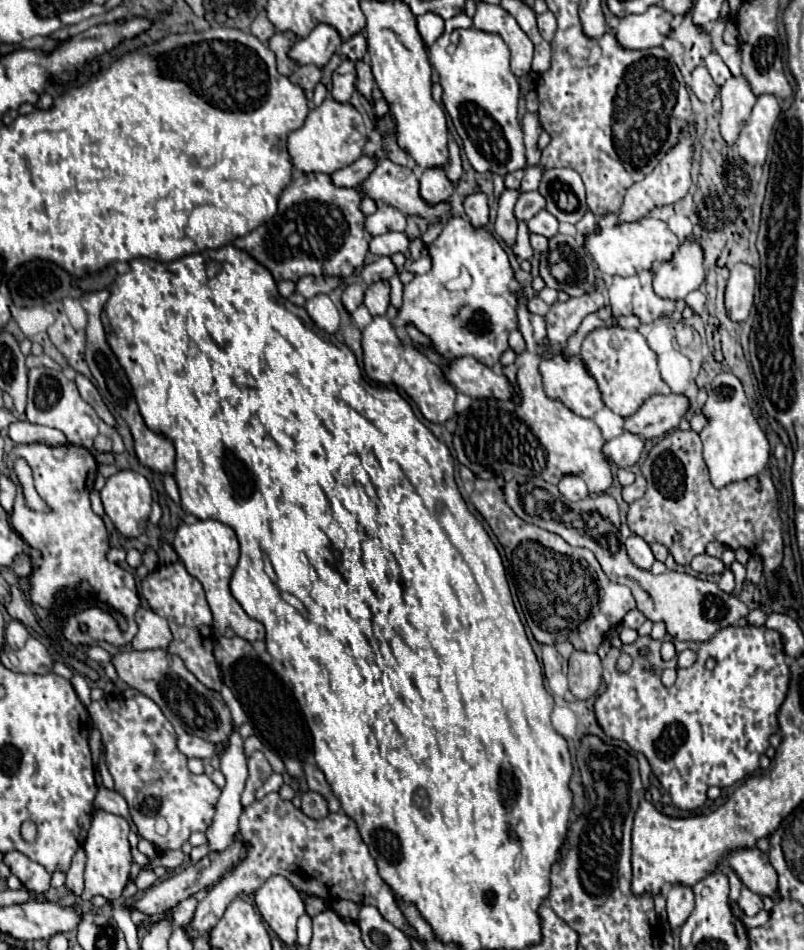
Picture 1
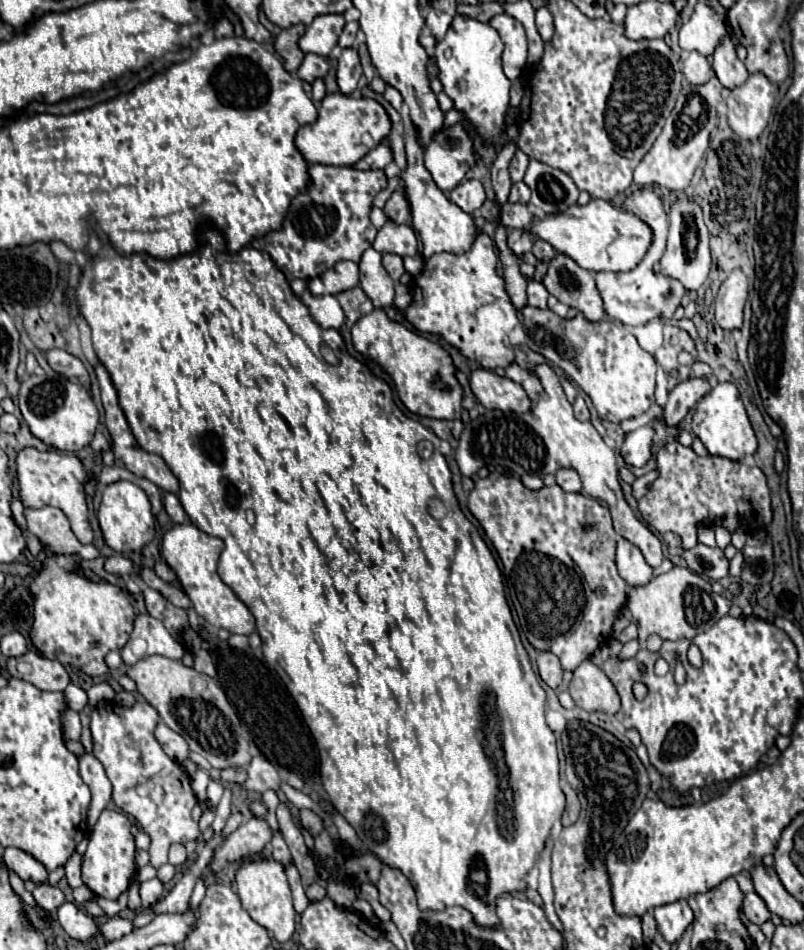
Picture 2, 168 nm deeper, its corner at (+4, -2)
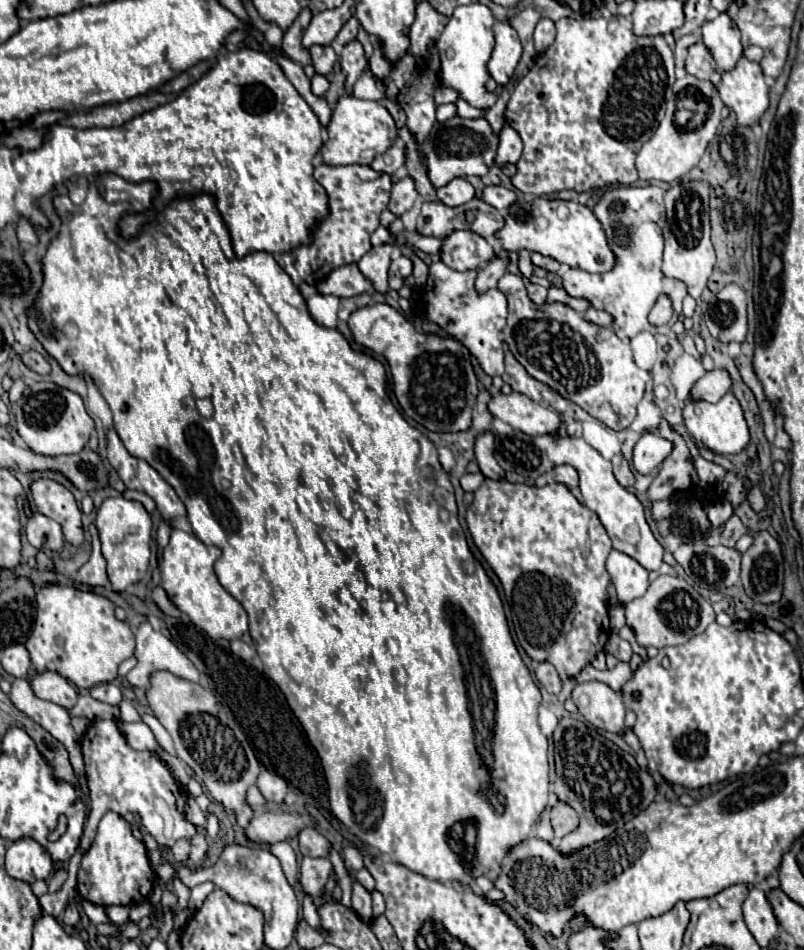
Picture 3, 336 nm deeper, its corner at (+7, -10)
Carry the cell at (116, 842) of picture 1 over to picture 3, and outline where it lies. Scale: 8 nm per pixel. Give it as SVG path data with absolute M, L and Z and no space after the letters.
M109 811L97 829L97 835L83 855L79 873L77 873L77 893L81 899L91 901L95 905L111 907L111 905L137 905L145 901L153 889L155 873L147 859L147 849L143 841L135 839L129 823L113 811Z

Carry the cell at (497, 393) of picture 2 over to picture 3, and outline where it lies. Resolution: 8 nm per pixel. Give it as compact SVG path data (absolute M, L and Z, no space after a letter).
M497 393L491 395L487 403L493 417L509 423L513 429L523 431L527 435L545 435L559 429L561 419L559 415L543 409L541 405L533 403L529 397L521 393Z

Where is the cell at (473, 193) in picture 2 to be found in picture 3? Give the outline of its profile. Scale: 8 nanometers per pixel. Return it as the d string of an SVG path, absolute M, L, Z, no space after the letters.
M453 179L451 183L447 183L445 187L437 189L437 197L441 199L441 203L445 203L447 207L459 207L469 203L475 197L475 189L469 181L463 179Z

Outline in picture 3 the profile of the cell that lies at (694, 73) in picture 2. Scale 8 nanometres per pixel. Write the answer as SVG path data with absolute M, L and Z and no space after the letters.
M695 43L689 47L689 57L687 57L687 65L685 65L689 75L695 75L697 79L710 81L712 84L714 80L720 83L721 76L715 67L713 57L703 43Z

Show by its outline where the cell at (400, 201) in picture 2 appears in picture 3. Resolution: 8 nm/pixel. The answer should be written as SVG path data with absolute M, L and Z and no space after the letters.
M403 177L401 181L397 181L391 189L391 201L389 201L389 211L397 217L401 217L405 211L411 209L413 201L417 197L415 185L411 177Z

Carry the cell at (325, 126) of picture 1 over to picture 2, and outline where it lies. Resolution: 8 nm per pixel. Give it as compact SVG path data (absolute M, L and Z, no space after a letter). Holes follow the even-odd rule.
M332 93L326 95L322 107L318 109L318 119L310 125L304 125L296 135L296 147L310 163L324 163L324 165L354 165L360 161L370 147L376 147L384 137L388 137L392 121L384 107L368 97L354 99L350 95ZM364 135L370 135L372 143L364 145Z

